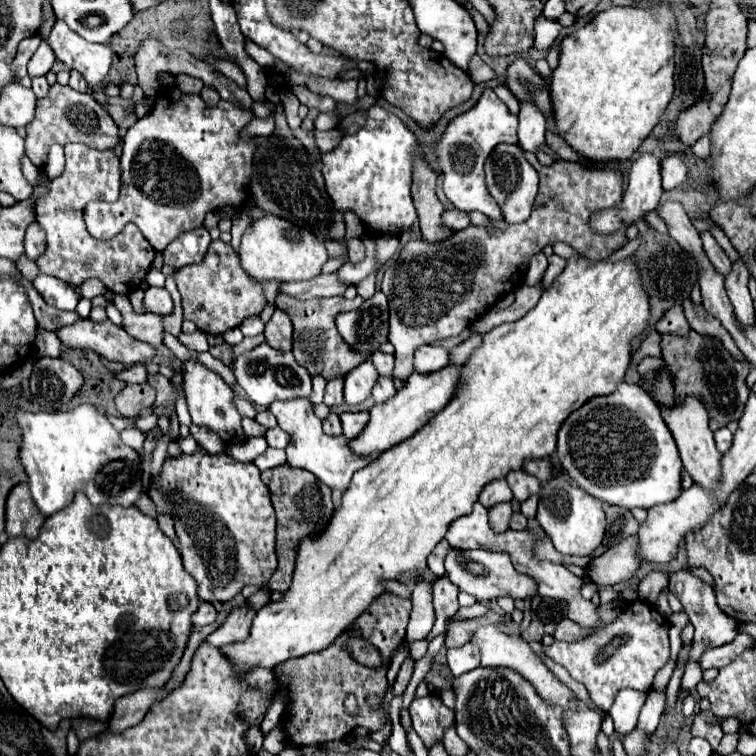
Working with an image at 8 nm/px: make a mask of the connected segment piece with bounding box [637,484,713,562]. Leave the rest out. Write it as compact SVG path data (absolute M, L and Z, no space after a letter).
M693 484L689 490L681 492L681 496L673 502L665 502L665 504L657 504L653 508L649 508L649 516L647 520L641 524L639 528L639 550L641 550L641 560L649 560L649 562L669 562L671 558L677 556L677 546L679 540L693 528L701 528L701 524L705 524L705 520L709 520L713 514L713 504L709 504L709 496L705 496L705 492L701 492L701 488L697 488L697 484Z

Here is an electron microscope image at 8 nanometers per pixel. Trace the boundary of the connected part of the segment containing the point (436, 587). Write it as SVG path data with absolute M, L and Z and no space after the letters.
M445 576L433 580L433 604L435 608L435 622L429 633L429 640L435 638L437 634L445 632L445 616L453 614L459 610L457 604L457 594L459 588L453 586Z

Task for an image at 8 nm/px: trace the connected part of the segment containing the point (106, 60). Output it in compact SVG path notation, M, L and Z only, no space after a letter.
M57 20L51 34L45 38L55 56L69 68L79 70L91 86L103 86L111 70L113 50L109 44L91 44L67 28L63 20Z

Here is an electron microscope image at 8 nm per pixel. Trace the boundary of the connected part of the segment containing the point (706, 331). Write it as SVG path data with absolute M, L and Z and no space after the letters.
M685 300L683 308L685 308L685 316L687 316L689 326L691 326L697 334L717 338L717 340L725 346L725 350L727 350L735 360L741 360L749 370L753 370L753 368L755 368L755 366L753 366L745 356L743 356L743 352L737 348L737 344L735 344L733 336L723 328L723 324L721 324L717 318L709 316L709 314L705 312L705 308L703 308L703 306L693 306L693 304L691 304L691 300Z

